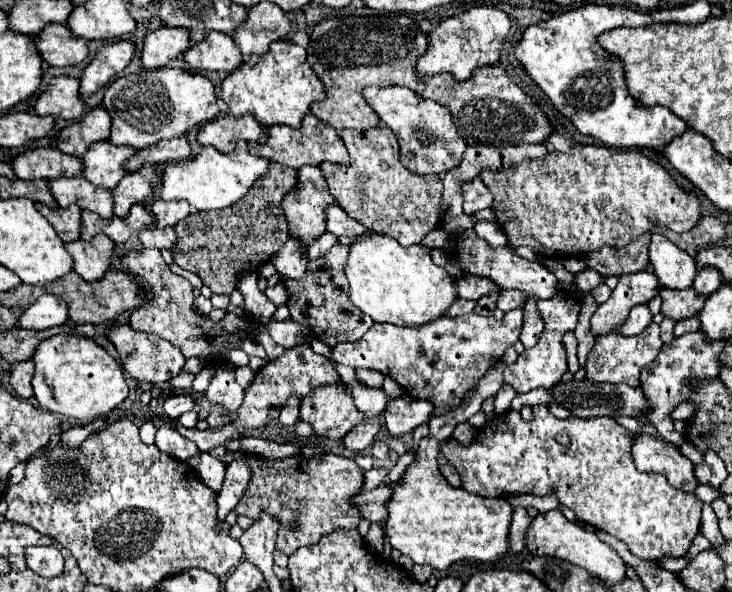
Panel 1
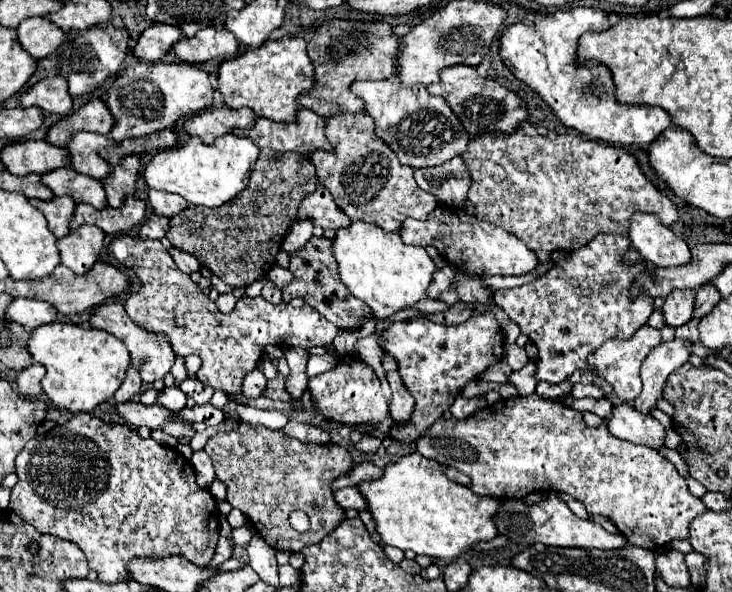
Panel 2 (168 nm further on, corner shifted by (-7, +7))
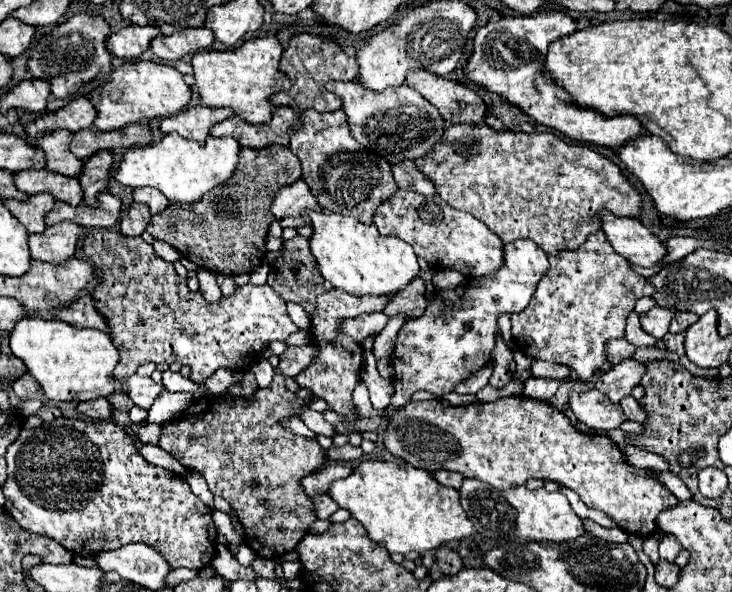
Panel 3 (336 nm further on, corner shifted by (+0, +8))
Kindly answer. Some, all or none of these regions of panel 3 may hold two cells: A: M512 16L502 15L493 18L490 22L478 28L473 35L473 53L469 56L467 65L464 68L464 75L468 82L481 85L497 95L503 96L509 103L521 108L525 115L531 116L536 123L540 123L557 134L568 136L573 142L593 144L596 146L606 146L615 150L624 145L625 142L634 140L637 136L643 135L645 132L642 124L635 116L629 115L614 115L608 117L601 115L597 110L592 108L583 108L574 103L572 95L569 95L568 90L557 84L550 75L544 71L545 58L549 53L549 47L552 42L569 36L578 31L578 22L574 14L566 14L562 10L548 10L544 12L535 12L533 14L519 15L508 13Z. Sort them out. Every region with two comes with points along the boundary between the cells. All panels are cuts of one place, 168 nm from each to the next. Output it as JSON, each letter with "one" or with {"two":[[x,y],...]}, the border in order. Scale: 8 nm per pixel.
{"A":"one"}

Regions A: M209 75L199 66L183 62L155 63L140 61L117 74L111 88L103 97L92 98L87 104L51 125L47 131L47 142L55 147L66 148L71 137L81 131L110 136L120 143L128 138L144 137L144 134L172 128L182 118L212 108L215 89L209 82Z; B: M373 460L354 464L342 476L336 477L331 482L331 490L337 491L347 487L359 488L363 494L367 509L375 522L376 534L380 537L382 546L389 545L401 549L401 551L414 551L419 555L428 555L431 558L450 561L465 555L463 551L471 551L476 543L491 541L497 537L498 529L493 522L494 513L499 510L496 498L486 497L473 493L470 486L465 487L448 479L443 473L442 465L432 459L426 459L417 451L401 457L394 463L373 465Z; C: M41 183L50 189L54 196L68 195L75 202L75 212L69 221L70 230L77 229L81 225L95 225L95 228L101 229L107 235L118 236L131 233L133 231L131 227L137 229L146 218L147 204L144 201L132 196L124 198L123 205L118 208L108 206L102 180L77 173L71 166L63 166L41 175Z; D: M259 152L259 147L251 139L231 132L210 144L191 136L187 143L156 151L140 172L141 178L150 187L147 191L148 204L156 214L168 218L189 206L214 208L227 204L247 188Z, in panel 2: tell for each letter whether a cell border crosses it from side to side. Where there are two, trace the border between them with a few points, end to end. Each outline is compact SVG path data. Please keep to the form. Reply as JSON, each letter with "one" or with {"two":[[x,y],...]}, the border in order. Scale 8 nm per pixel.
{"A":{"two":[[103,97],[103,102],[113,118],[108,135]]},"B":{"two":[[382,465],[382,473],[377,479],[362,481],[358,486]]},"C":{"two":[[76,204],[82,202],[96,208],[107,206]]},"D":{"two":[[149,188],[167,190],[179,194],[190,205]]}}

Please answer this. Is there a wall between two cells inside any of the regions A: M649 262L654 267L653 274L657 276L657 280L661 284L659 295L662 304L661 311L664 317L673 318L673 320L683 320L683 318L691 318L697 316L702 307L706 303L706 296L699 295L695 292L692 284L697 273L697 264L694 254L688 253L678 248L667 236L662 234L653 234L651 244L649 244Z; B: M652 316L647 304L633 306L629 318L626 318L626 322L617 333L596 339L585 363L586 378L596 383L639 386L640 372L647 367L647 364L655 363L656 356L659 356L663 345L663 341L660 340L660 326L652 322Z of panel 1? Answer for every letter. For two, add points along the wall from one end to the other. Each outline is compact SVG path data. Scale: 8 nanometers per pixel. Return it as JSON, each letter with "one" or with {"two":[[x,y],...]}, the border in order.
{"A":{"two":[[691,285],[682,288],[661,287]]},"B":{"two":[[652,322],[635,335],[617,333]]}}

